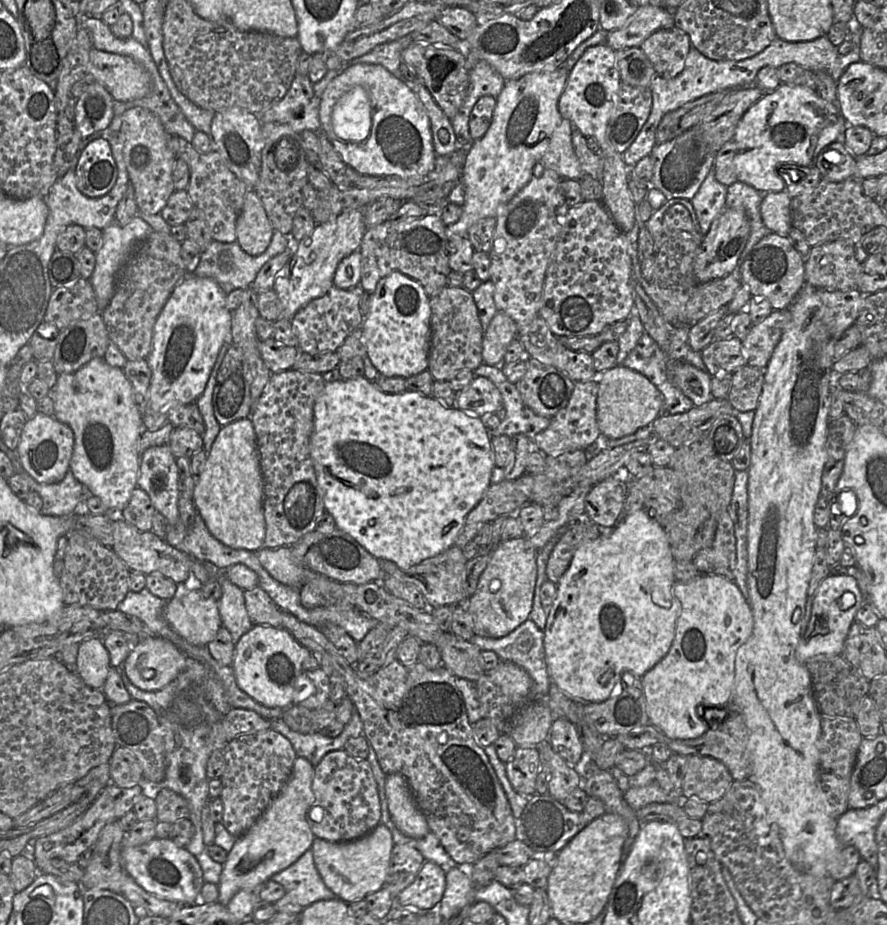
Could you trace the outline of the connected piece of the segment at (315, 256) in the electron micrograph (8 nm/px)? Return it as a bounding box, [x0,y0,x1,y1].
[274,209,366,320]

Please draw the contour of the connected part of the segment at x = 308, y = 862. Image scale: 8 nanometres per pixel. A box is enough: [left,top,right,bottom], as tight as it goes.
[270,848,338,908]

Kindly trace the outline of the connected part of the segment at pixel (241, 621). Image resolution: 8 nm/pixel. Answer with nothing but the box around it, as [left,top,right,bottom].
[217,573,253,644]

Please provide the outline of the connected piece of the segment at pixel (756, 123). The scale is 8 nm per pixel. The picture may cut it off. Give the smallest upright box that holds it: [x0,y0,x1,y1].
[732,85,848,192]

